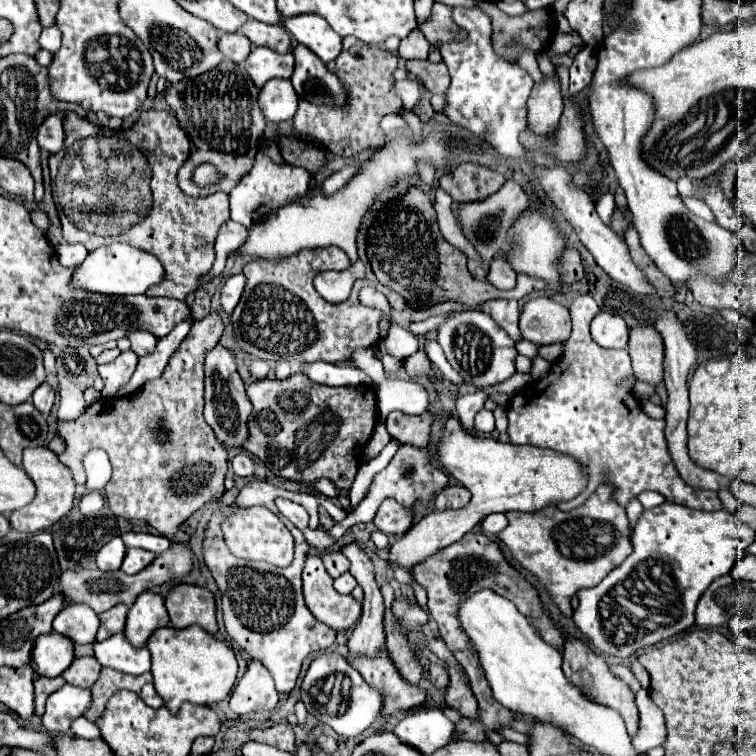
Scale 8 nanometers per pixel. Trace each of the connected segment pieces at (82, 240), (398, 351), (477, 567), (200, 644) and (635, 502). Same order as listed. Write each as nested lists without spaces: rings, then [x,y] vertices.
[[[60,222],[60,224],[62,224],[62,236],[68,244],[84,244],[92,252],[92,244],[94,244],[92,234],[78,230],[72,222]]]
[[[392,322],[388,330],[388,338],[386,338],[386,348],[398,360],[404,360],[408,354],[414,354],[418,350],[418,340],[414,334],[402,330],[398,324]]]
[[[468,532],[460,542],[444,548],[442,554],[432,556],[428,562],[416,566],[412,572],[414,572],[414,578],[428,590],[428,610],[438,624],[438,632],[440,632],[442,640],[446,642],[446,646],[450,648],[454,658],[458,658],[458,664],[464,668],[464,672],[470,680],[470,688],[472,688],[472,692],[476,694],[476,700],[478,700],[478,722],[462,718],[460,722],[454,724],[454,736],[452,738],[454,740],[460,738],[460,740],[480,740],[480,742],[484,742],[484,740],[488,740],[488,730],[496,732],[500,728],[506,728],[514,720],[514,714],[508,708],[504,708],[500,702],[496,702],[494,696],[492,696],[490,684],[484,676],[484,668],[478,660],[478,652],[460,626],[460,620],[458,620],[460,604],[470,594],[476,594],[480,590],[488,588],[488,590],[494,590],[496,594],[508,598],[512,604],[516,604],[516,608],[532,622],[532,626],[538,628],[540,638],[546,644],[562,650],[562,646],[564,646],[562,632],[556,628],[556,624],[550,620],[550,614],[544,610],[544,604],[540,600],[538,590],[520,572],[516,572],[512,568],[512,564],[504,558],[498,544],[482,532]]]
[[[164,626],[150,636],[148,650],[152,654],[154,686],[168,710],[176,712],[184,702],[200,706],[222,702],[236,682],[238,662],[234,650],[200,626],[188,626],[182,630]]]
[[[632,498],[632,502],[628,502],[626,504],[626,514],[628,514],[628,518],[630,518],[630,528],[636,524],[636,518],[642,514],[642,504],[640,504],[640,500],[638,498]]]

